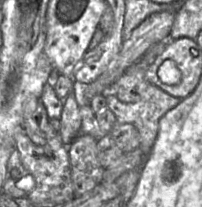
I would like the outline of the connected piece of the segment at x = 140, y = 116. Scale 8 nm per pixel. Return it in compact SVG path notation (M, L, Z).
M152 84L147 85L141 98L134 103L120 101L113 92L101 94L106 97L108 108L116 116L117 123L129 123L137 128L140 134L139 148L145 159L157 138L160 118L181 101Z

